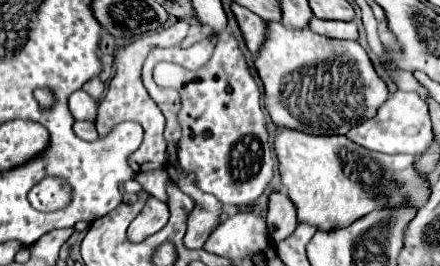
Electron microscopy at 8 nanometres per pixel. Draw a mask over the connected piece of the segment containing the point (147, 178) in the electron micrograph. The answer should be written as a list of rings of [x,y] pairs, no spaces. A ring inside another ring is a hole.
[[[157,169],[157,171],[145,171],[145,173],[139,173],[135,177],[141,185],[143,185],[143,191],[155,195],[157,199],[161,199],[163,203],[167,203],[167,171],[165,169]]]

